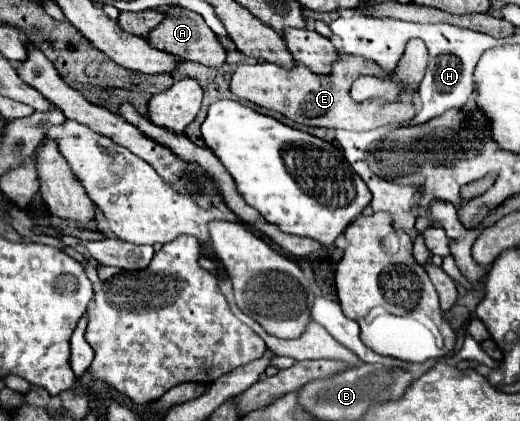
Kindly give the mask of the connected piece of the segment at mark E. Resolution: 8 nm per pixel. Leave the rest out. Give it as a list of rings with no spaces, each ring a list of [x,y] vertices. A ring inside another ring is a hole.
[[[411,39],[393,75],[393,81],[405,83],[405,93],[397,101],[381,101],[379,97],[369,101],[353,101],[349,93],[353,81],[361,75],[381,75],[381,67],[363,57],[353,57],[345,53],[339,55],[331,75],[315,75],[309,69],[305,69],[305,65],[295,65],[291,71],[273,63],[239,65],[231,77],[231,93],[239,101],[249,101],[259,107],[273,109],[285,115],[287,119],[295,121],[297,125],[369,131],[381,125],[405,123],[415,115],[415,93],[419,89],[421,77],[425,75],[425,67],[427,67],[427,47],[421,39]]]

